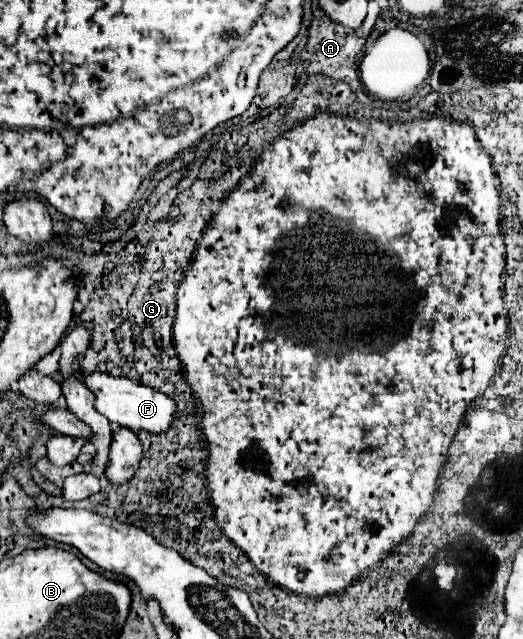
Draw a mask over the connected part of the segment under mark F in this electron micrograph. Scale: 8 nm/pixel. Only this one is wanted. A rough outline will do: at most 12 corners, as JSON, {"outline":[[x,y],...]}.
{"outline":[[84,374],[110,424],[166,434],[178,406],[158,388]]}

